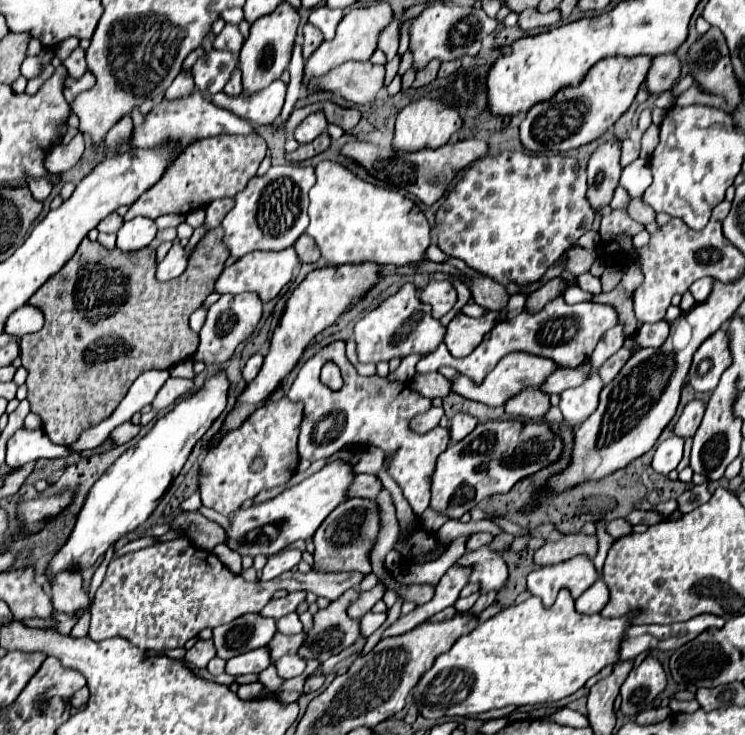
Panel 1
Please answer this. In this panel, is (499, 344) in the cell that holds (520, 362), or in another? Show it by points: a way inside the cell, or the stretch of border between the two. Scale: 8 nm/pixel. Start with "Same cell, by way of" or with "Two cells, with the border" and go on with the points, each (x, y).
Two cells, with the border (489, 372), (509, 353), (523, 352), (548, 358)

